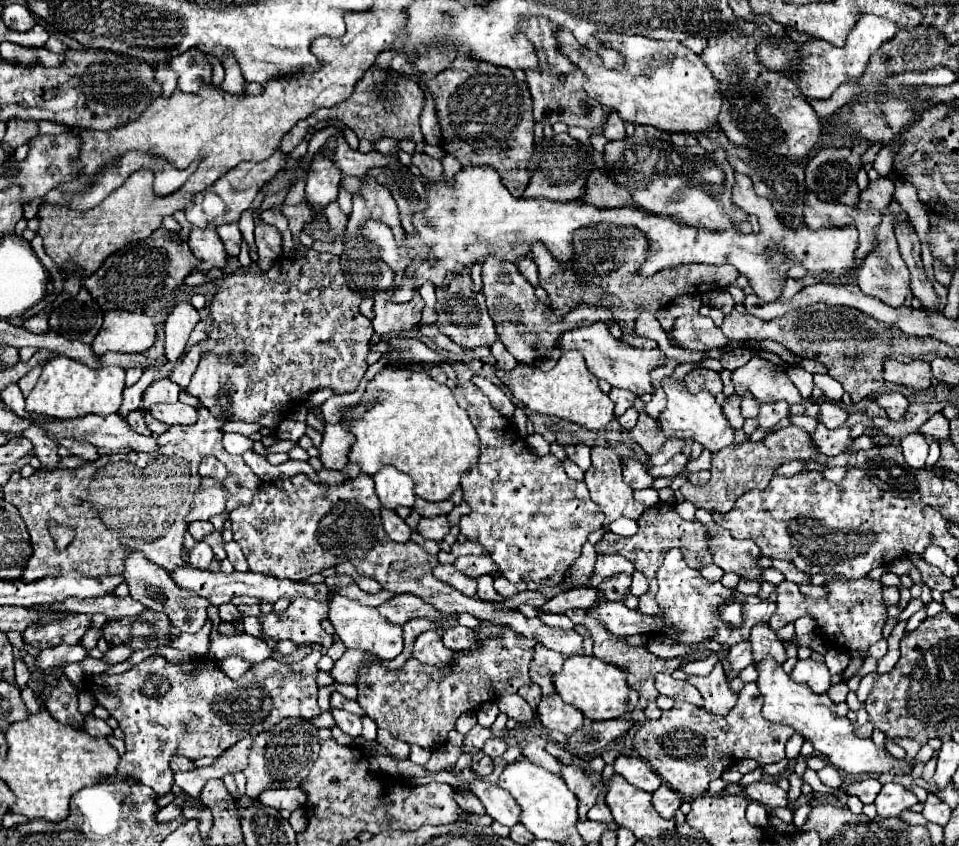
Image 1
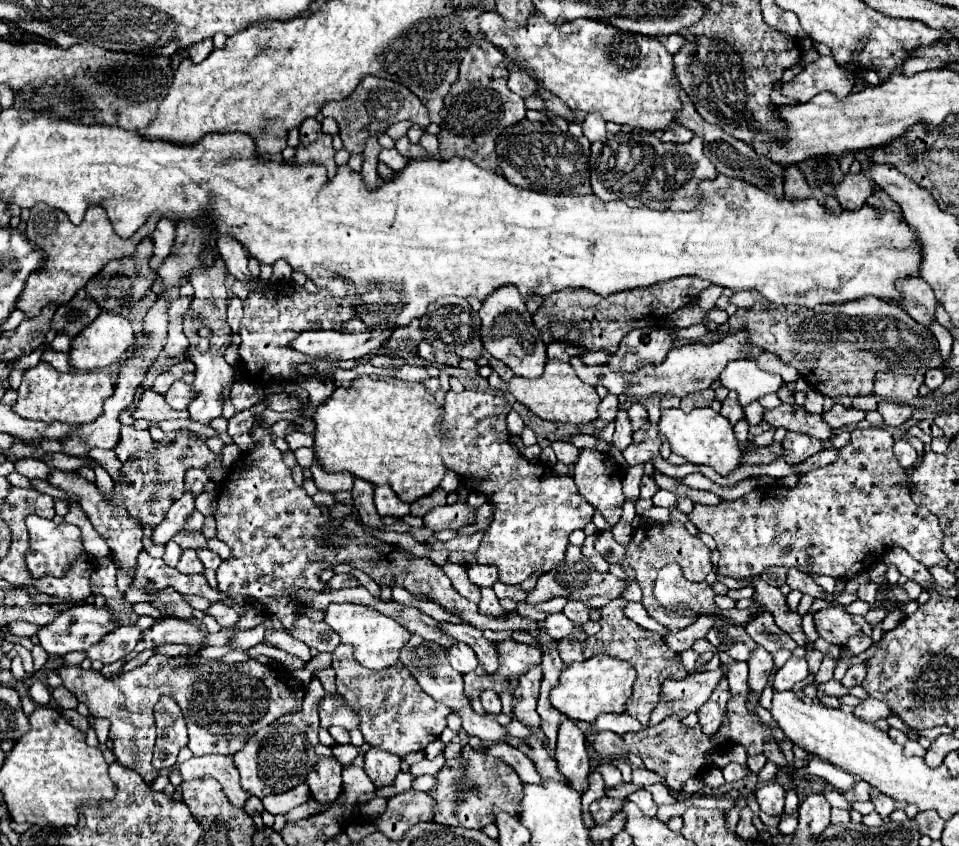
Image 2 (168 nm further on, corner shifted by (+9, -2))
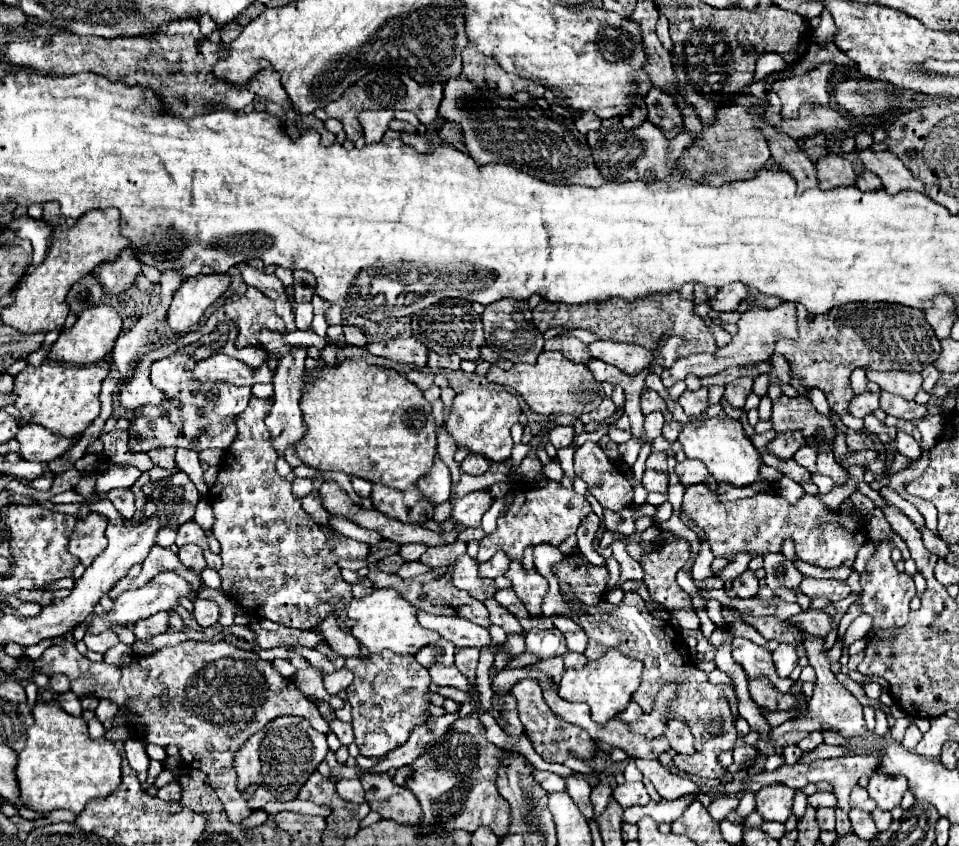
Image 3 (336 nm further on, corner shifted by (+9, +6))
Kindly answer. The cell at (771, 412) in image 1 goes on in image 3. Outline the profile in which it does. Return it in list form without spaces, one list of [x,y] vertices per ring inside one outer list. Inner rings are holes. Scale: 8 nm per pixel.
[[[804,394],[794,398],[780,396],[772,406],[772,426],[778,434],[800,430],[806,446],[814,448],[818,454],[834,450],[836,430],[830,418],[820,414]]]

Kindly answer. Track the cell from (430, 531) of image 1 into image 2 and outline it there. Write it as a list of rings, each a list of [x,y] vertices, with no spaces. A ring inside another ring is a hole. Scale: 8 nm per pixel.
[[[456,502],[454,506],[432,508],[424,516],[424,528],[430,528],[432,532],[458,530],[464,524],[472,524],[474,522],[474,514],[476,514],[476,510],[470,510],[466,502]]]

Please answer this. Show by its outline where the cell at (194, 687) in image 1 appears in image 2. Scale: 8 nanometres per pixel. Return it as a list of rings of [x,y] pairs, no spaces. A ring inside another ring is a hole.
[[[152,656],[140,668],[114,678],[106,678],[96,670],[82,670],[80,666],[62,666],[56,672],[78,702],[88,706],[94,718],[110,720],[116,762],[139,773],[146,783],[159,775],[152,765],[152,756],[156,740],[154,706],[162,696],[170,696],[182,708],[190,736],[188,748],[194,756],[238,752],[262,726],[272,724],[284,714],[298,712],[304,700],[302,686],[288,670],[272,668],[258,660],[228,666],[202,656]]]

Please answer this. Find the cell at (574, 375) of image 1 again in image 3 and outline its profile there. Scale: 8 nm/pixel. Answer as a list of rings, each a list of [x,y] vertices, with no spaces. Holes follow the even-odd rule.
[[[542,352],[538,356],[536,364],[514,364],[510,370],[502,370],[496,364],[490,366],[486,374],[488,382],[508,386],[516,394],[524,398],[524,402],[530,406],[532,412],[536,414],[588,414],[592,412],[604,398],[602,384],[594,380],[592,372],[588,370],[586,364],[576,364],[568,360],[562,352]]]

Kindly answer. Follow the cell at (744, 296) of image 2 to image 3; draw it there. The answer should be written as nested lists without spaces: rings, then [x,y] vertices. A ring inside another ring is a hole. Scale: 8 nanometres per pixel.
[[[728,284],[722,287],[714,298],[710,299],[710,305],[719,312],[734,311],[746,294],[748,294],[748,290],[744,288],[744,284]]]

